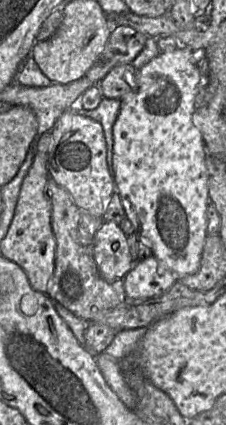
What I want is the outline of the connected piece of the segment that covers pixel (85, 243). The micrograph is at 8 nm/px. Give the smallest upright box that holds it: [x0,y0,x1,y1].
[46,177,126,322]

